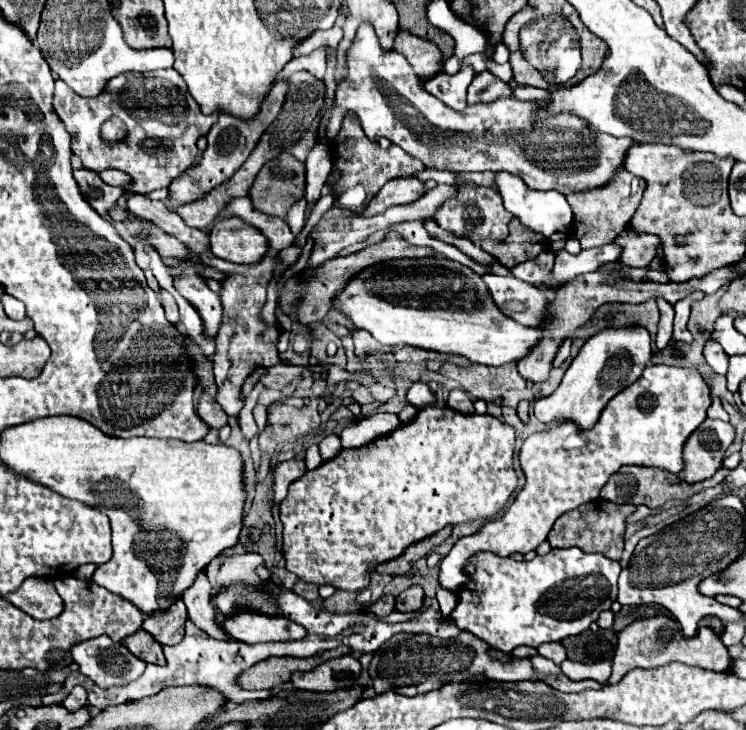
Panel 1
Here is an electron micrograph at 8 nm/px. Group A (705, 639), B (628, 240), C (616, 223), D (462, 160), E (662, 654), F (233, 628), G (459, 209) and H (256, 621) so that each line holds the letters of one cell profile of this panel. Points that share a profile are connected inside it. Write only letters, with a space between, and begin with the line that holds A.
A E
B
C
D
F H
G

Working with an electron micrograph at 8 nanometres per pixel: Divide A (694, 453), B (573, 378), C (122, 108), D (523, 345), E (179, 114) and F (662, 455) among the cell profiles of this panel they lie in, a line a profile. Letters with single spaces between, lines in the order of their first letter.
A
B
C E
D
F

